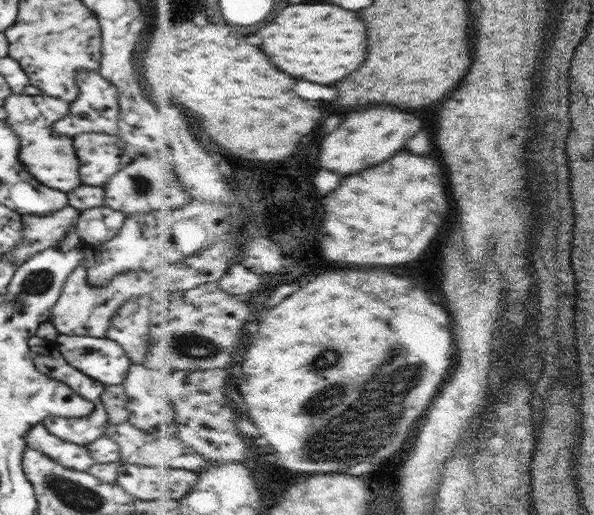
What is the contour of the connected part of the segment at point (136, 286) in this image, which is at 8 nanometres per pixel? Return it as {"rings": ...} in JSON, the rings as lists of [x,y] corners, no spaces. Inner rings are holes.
{"rings":[[[83,263],[78,264],[64,282],[60,297],[52,308],[50,323],[60,334],[104,337],[110,327],[112,317],[122,303],[138,295],[146,295],[152,289],[152,277],[146,271],[132,271],[115,275],[104,287],[94,287],[88,283],[87,271]]]}

